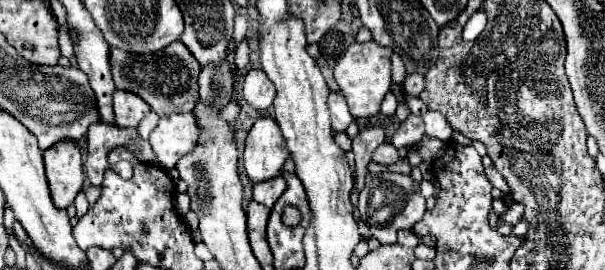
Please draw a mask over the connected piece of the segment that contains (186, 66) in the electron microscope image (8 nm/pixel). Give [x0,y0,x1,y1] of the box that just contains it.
[111,41,201,117]

